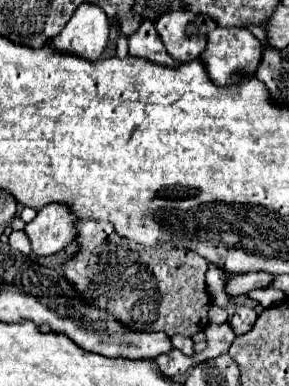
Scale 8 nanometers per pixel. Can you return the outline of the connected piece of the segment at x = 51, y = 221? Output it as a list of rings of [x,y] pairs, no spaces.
[[[52,204],[44,206],[36,218],[26,224],[24,232],[32,244],[32,252],[36,256],[50,256],[62,250],[66,244],[74,240],[74,222],[72,214],[68,214],[66,206]]]

